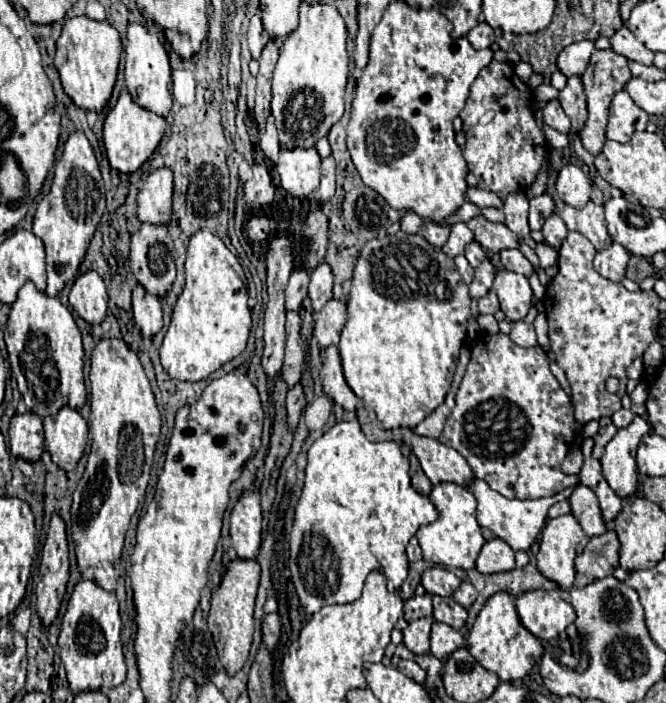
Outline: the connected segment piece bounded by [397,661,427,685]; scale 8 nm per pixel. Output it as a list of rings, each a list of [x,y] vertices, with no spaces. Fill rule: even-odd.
[[[399,661],[399,671],[403,673],[403,675],[407,675],[407,677],[411,677],[413,681],[417,681],[419,685],[423,685],[425,683],[425,677],[427,677],[427,673],[415,663],[415,661]]]

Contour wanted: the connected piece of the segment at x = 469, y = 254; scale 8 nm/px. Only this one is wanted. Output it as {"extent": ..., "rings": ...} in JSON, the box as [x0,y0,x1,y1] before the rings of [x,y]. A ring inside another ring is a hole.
{"extent":[465,241,487,267],"rings":[[[473,241],[473,243],[467,245],[467,249],[465,249],[465,257],[467,257],[467,261],[471,263],[471,267],[479,267],[479,263],[487,259],[483,247],[481,247],[477,241]]]}

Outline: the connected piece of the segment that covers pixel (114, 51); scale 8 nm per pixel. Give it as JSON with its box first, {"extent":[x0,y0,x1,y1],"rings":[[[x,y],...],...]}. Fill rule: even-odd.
{"extent":[53,17,121,113],"rings":[[[71,17],[65,21],[63,33],[57,41],[53,65],[59,71],[63,91],[73,99],[77,107],[95,113],[101,113],[105,109],[117,79],[121,49],[121,37],[117,29],[107,21],[99,23],[89,17]]]}

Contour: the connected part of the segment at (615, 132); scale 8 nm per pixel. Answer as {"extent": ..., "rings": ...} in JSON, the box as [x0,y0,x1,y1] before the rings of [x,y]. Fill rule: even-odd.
{"extent":[607,89,649,143],"rings":[[[625,89],[617,91],[613,101],[611,101],[611,109],[609,109],[607,139],[627,143],[631,139],[631,135],[635,133],[635,123],[639,119],[641,119],[641,125],[645,129],[647,121],[649,121],[649,115],[633,103],[633,99],[629,97],[629,93]]]}

